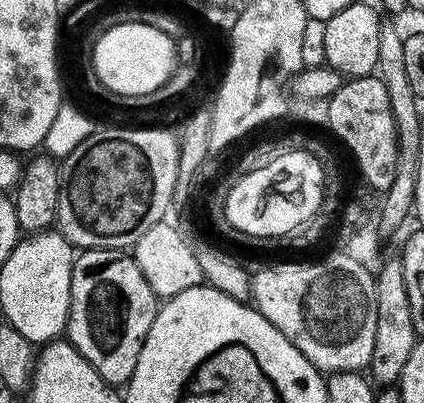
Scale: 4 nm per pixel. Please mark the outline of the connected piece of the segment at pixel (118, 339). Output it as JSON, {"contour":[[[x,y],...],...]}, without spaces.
{"contour":[[[85,249],[76,256],[71,277],[68,342],[114,385],[128,384],[143,341],[157,316],[159,300],[132,254],[117,249]]]}

